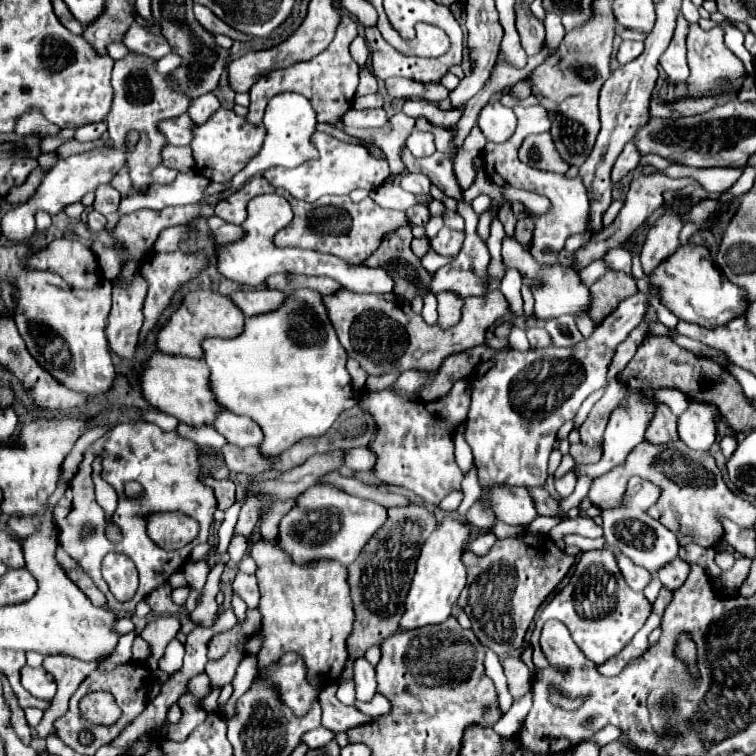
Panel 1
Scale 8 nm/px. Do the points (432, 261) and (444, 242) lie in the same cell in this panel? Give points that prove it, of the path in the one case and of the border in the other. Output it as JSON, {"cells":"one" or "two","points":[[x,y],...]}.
{"cells":"two","points":[[431,249],[435,250],[438,254],[443,254],[445,257],[453,257]]}

